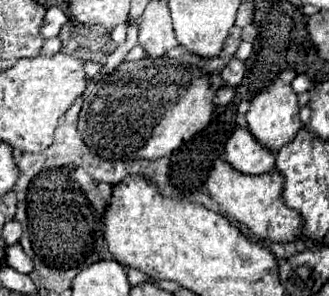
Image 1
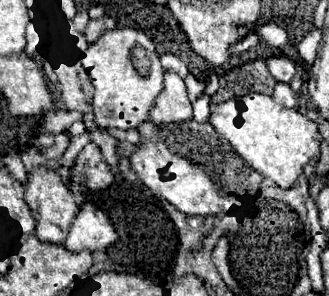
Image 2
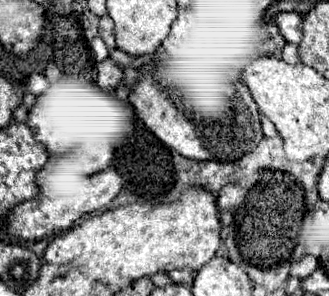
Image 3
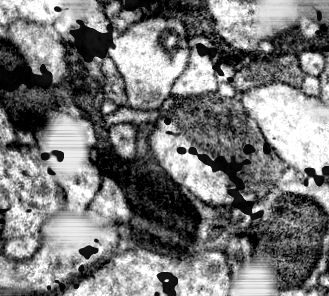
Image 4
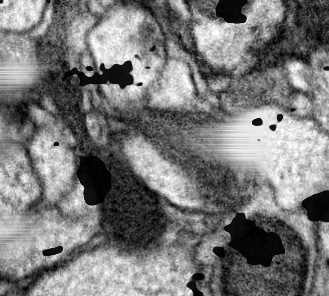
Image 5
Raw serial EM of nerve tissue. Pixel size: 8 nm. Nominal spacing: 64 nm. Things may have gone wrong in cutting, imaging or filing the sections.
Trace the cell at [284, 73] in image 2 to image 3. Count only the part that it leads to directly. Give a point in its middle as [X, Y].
[291, 24]

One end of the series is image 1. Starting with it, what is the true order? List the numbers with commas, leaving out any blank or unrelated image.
1, 3, 5, 4, 2

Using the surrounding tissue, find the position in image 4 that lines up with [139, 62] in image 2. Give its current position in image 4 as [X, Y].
[169, 50]

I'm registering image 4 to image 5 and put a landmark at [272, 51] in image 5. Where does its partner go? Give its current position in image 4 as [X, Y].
[287, 42]

